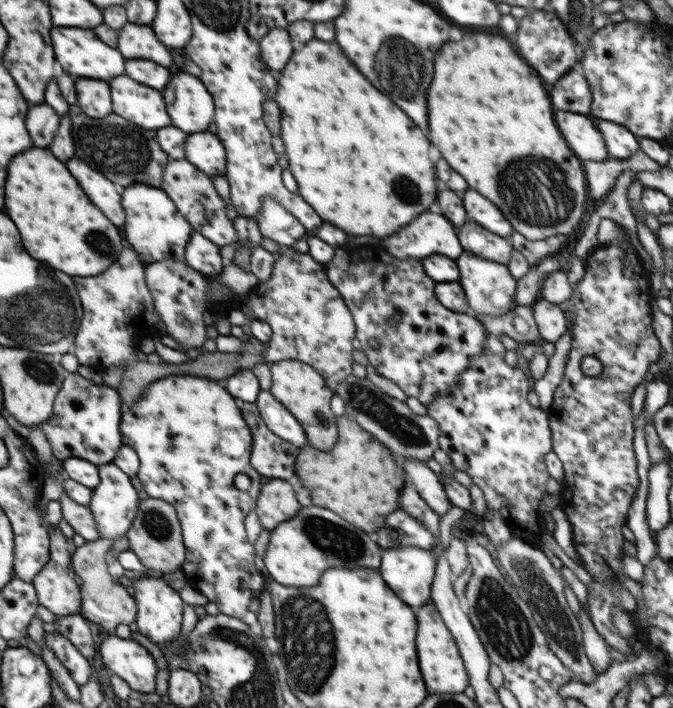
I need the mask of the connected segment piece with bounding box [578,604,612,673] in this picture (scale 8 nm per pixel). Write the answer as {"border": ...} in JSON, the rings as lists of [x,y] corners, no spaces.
{"border":[[[580,604],[578,622],[583,632],[585,654],[590,659],[596,672],[603,673],[610,667],[610,660],[612,660],[609,646],[607,646],[602,635],[595,629],[589,612],[586,612],[586,608],[582,604]]]}

